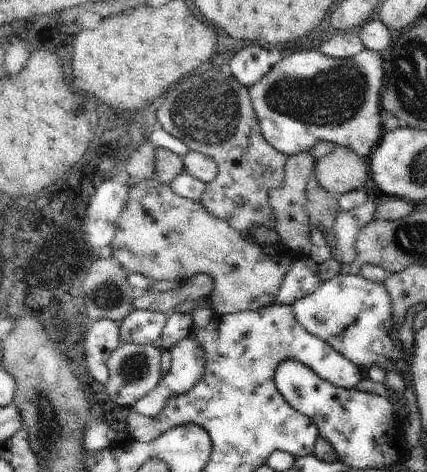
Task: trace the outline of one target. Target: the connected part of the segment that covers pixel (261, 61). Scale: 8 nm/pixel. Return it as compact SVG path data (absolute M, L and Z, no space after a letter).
M248 45L240 49L228 65L230 65L232 77L236 77L236 81L246 89L258 83L272 69L268 61L268 51L264 51L258 45Z

